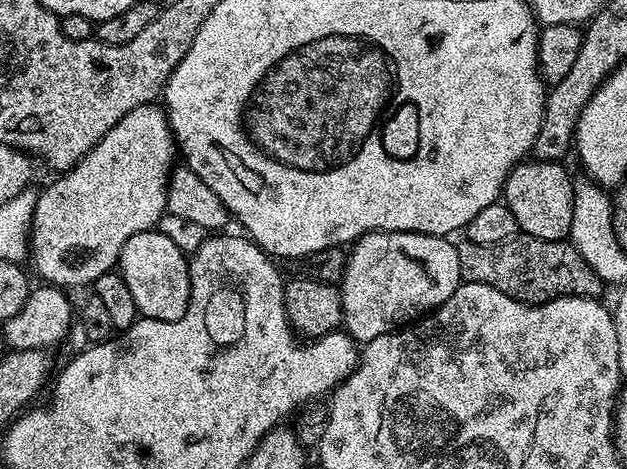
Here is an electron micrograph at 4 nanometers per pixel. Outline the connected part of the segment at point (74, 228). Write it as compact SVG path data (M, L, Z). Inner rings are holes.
M142 103L137 109L125 113L125 117L121 117L121 121L117 121L117 125L113 125L113 129L109 129L109 133L105 133L105 137L101 137L101 141L97 141L97 145L93 145L93 149L85 158L77 161L77 165L62 177L55 177L55 180L43 192L41 190L38 192L31 222L29 263L35 266L36 273L43 278L40 280L44 284L54 285L60 289L72 289L71 287L83 287L86 283L87 286L94 285L97 277L112 270L118 264L119 250L125 245L125 241L129 237L133 237L133 233L152 230L167 211L167 181L171 178L173 164L176 162L174 159L177 159L175 135L171 131L171 122L168 121L166 110L162 106L155 103Z

